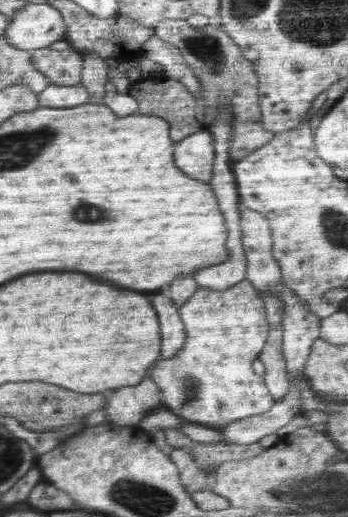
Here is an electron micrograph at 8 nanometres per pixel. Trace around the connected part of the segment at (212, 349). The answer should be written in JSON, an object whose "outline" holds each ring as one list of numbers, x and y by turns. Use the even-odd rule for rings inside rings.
{"outline":[[245,278,231,285,231,288,219,292,197,287,195,294,181,306,179,314,185,324,187,344,173,360,163,360,151,374,151,378,163,393,165,409,194,424,217,428,247,417,265,414,275,400,263,383,263,378,255,374,252,364,266,346,270,328,266,320,265,303,255,286]]}

